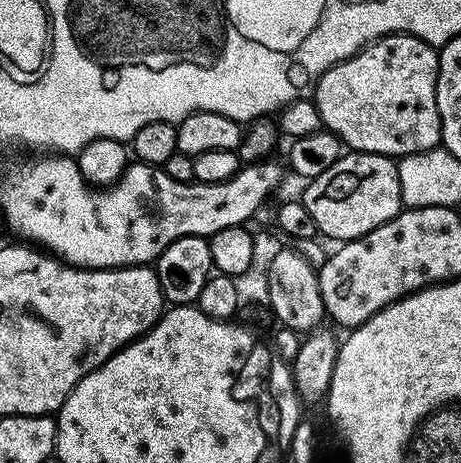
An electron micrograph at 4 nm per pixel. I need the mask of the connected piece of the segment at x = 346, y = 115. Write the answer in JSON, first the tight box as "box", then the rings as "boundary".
{"box":[313,35,441,157],"boundary":[[[384,35],[353,57],[332,67],[313,88],[313,102],[323,127],[339,136],[352,152],[364,151],[374,155],[402,157],[431,151],[440,146],[441,117],[437,113],[437,73],[439,51],[421,41],[416,35]]]}

